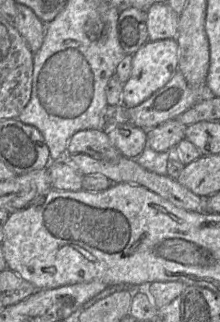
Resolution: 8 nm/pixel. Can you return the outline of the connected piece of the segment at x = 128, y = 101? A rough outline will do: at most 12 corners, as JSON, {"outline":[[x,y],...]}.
{"outline":[[176,39],[132,55],[122,104],[135,107],[178,71]]}

